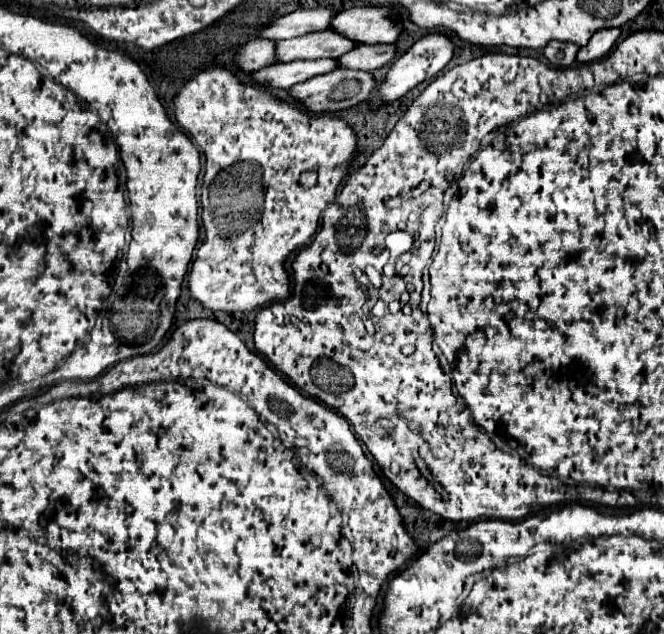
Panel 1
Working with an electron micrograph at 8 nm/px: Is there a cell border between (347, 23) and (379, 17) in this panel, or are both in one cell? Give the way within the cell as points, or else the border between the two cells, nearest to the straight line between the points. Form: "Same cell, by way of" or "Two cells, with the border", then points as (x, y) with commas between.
Same cell, by way of (363, 15)

